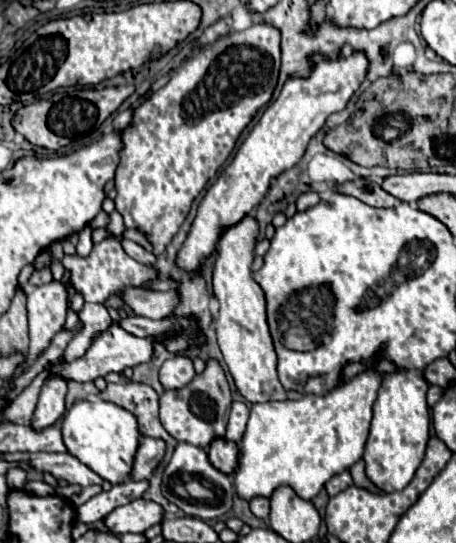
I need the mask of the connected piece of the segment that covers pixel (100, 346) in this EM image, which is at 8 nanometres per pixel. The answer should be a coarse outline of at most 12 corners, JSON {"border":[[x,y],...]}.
{"border":[[108,326],[74,362],[50,376],[92,382],[154,356],[156,338]]}

